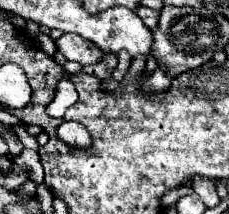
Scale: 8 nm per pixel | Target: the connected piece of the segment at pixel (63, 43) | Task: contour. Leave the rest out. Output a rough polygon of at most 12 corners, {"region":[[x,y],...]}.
{"region":[[64,34],[56,48],[70,62],[96,64],[104,58],[100,48],[78,34]]}

